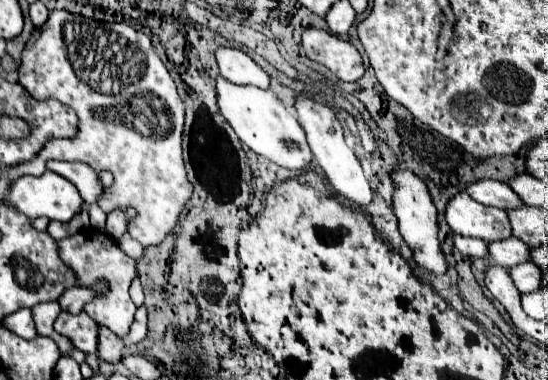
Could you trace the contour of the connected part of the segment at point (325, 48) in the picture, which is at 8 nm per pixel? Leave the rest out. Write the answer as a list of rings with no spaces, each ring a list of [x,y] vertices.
[[[306,29],[302,33],[306,57],[330,69],[342,81],[356,81],[364,75],[362,57],[356,47],[322,29]]]

